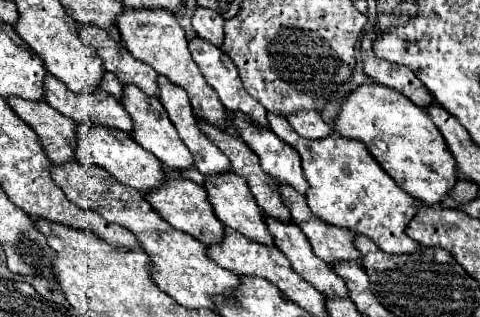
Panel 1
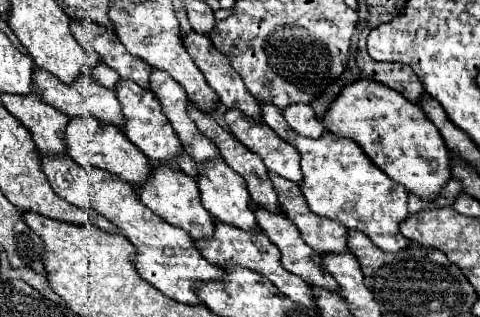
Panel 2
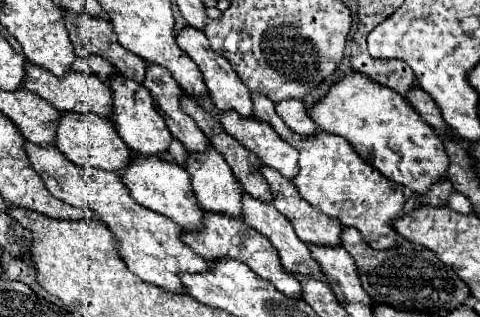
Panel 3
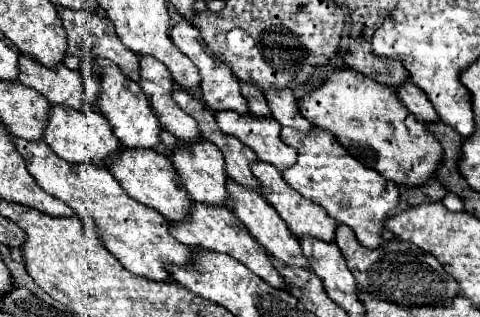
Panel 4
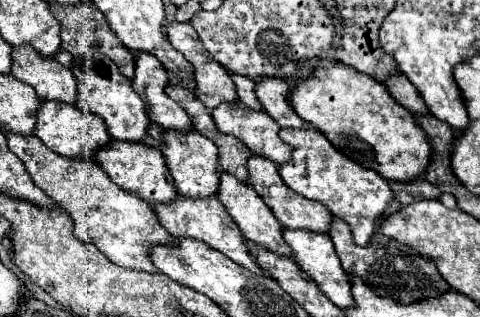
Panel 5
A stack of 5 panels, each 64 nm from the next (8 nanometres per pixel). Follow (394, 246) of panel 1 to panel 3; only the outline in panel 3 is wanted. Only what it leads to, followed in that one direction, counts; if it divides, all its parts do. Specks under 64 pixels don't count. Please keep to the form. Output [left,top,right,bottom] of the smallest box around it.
[292,132,404,248]

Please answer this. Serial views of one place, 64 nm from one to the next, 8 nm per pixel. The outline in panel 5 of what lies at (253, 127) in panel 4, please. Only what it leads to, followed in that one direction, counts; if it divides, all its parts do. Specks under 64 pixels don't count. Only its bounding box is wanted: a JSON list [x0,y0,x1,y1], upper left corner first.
[212,102,292,164]

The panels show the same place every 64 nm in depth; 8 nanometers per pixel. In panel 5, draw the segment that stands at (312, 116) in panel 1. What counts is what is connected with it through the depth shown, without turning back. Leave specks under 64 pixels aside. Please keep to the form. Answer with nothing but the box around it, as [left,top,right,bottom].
[254,76,306,128]

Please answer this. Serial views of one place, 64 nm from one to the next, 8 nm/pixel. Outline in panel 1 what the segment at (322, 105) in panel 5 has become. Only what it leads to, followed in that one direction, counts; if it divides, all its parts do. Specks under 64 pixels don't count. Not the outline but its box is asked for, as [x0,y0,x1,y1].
[334,80,458,204]

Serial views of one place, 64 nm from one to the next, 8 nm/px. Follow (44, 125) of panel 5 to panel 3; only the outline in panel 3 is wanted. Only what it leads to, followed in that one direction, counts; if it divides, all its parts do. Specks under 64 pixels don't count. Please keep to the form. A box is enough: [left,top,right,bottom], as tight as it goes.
[54,112,132,174]

